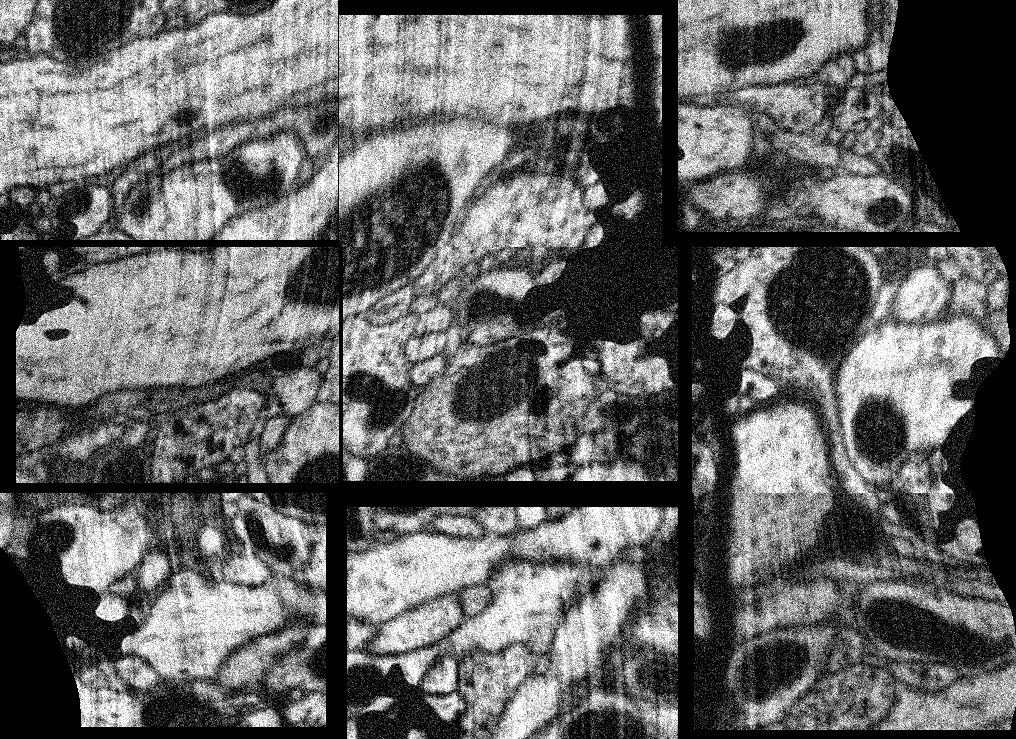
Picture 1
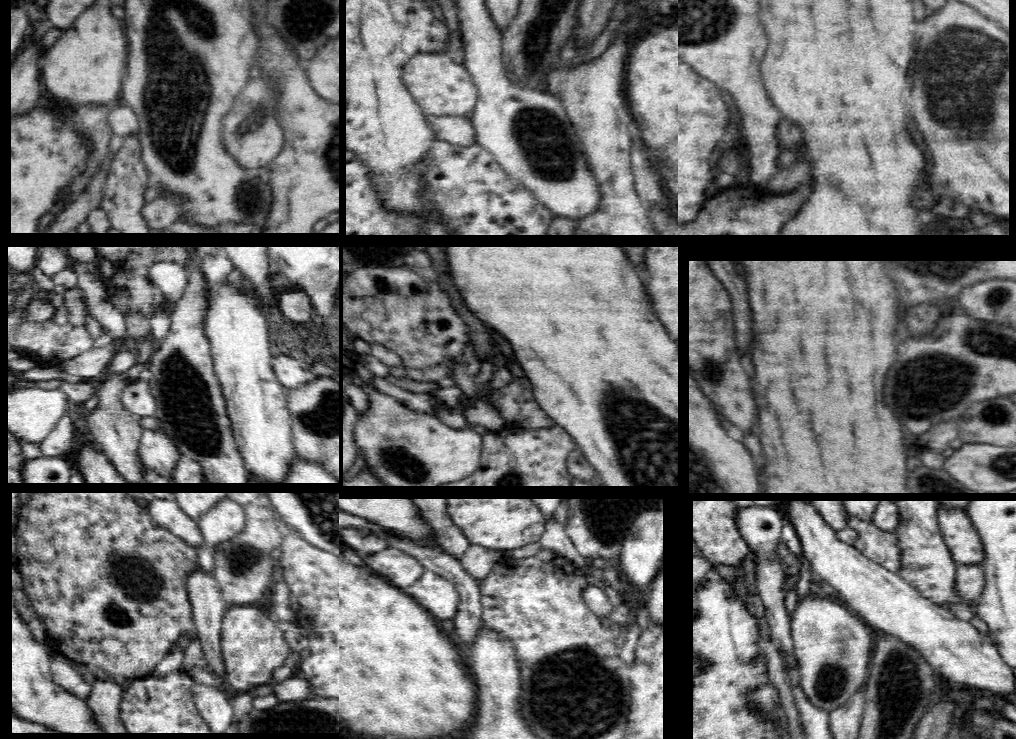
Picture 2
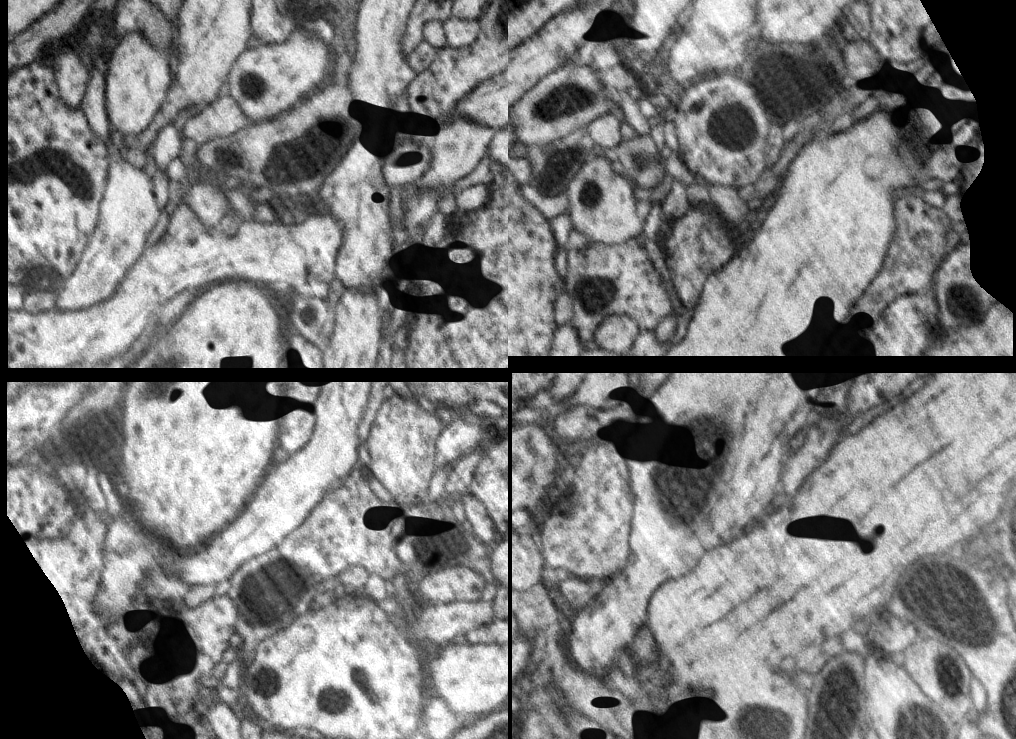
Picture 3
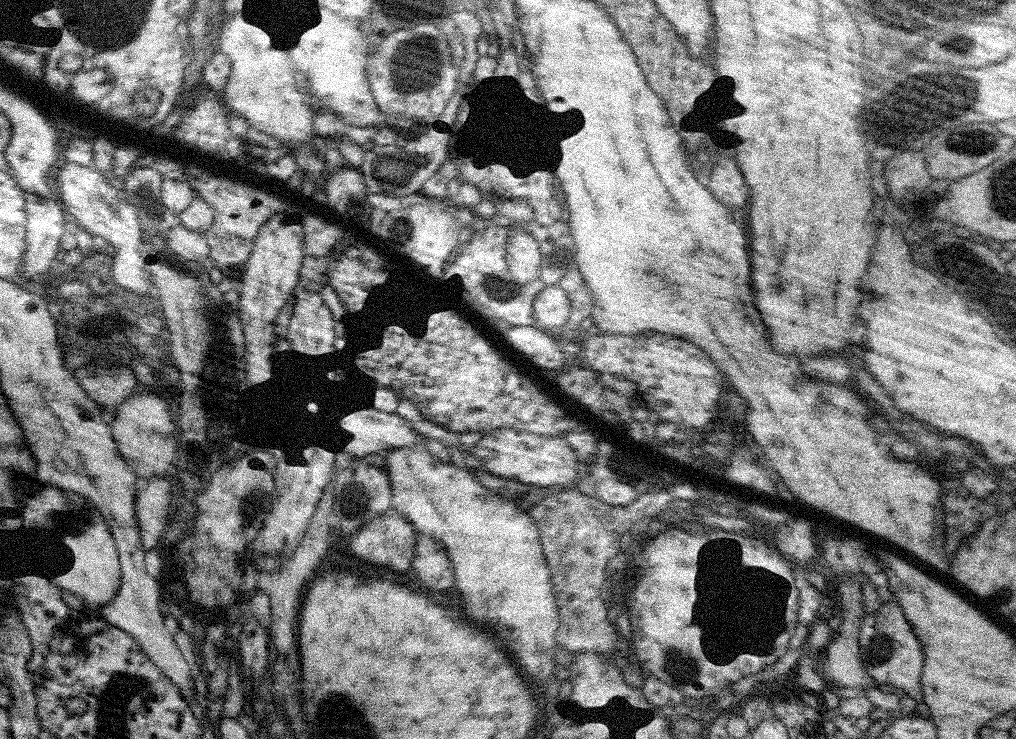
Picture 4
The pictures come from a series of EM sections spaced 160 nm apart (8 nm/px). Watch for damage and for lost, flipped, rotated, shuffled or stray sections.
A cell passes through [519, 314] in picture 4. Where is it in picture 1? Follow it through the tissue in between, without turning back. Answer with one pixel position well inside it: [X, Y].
[359, 372]

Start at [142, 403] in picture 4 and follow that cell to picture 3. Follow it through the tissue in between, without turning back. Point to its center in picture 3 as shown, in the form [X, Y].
[267, 80]

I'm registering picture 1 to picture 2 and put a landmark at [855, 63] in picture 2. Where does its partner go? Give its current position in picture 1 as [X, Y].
[497, 31]

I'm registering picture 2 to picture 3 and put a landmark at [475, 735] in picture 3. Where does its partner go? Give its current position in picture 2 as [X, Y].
[143, 72]

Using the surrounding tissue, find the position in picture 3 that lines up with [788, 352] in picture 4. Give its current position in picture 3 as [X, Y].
[672, 613]

